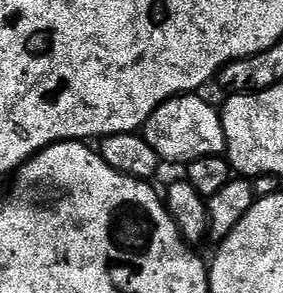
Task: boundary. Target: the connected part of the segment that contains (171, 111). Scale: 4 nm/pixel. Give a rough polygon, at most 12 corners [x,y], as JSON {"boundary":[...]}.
{"boundary":[[200,94],[157,106],[141,133],[162,162],[222,155],[218,108]]}

